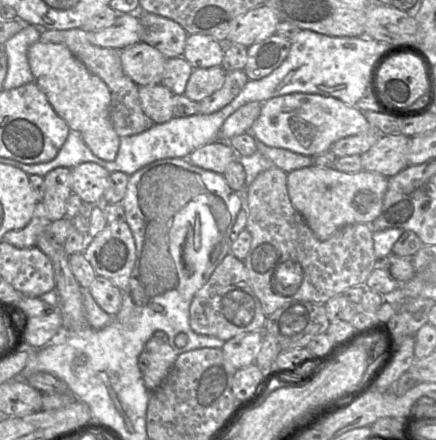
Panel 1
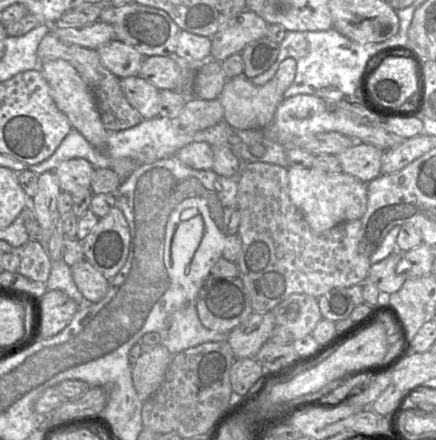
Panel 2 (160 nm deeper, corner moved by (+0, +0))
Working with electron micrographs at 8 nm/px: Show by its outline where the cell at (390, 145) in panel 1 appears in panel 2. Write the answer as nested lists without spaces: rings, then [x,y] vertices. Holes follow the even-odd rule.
[[[355,141],[355,144],[337,155],[344,173],[353,175],[365,183],[381,175],[384,151],[378,147]]]

